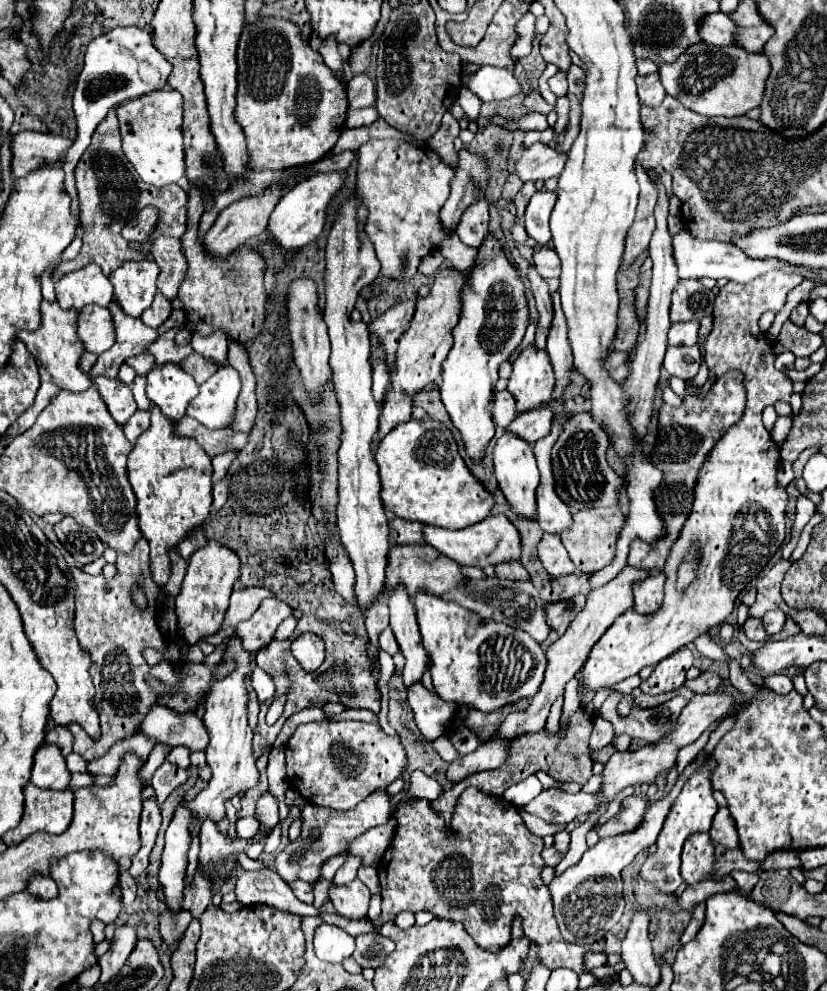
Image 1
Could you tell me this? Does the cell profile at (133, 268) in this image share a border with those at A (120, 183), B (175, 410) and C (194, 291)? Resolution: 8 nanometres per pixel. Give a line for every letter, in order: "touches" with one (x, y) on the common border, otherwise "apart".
A: touches (129, 261)
B: apart
C: apart

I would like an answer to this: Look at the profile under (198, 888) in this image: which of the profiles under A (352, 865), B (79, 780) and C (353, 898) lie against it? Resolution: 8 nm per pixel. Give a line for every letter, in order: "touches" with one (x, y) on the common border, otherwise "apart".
A: apart
B: apart
C: apart

